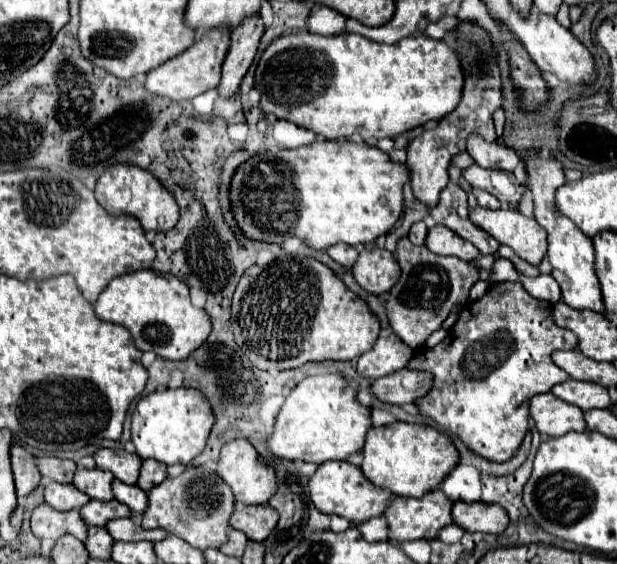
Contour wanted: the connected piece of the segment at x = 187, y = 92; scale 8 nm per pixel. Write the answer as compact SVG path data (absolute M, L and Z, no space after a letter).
M203 30L197 42L183 54L167 60L159 68L151 70L145 80L145 88L159 96L169 96L171 100L189 100L207 90L213 90L221 80L221 62L225 60L225 50L229 50L229 40L225 38L229 30Z

